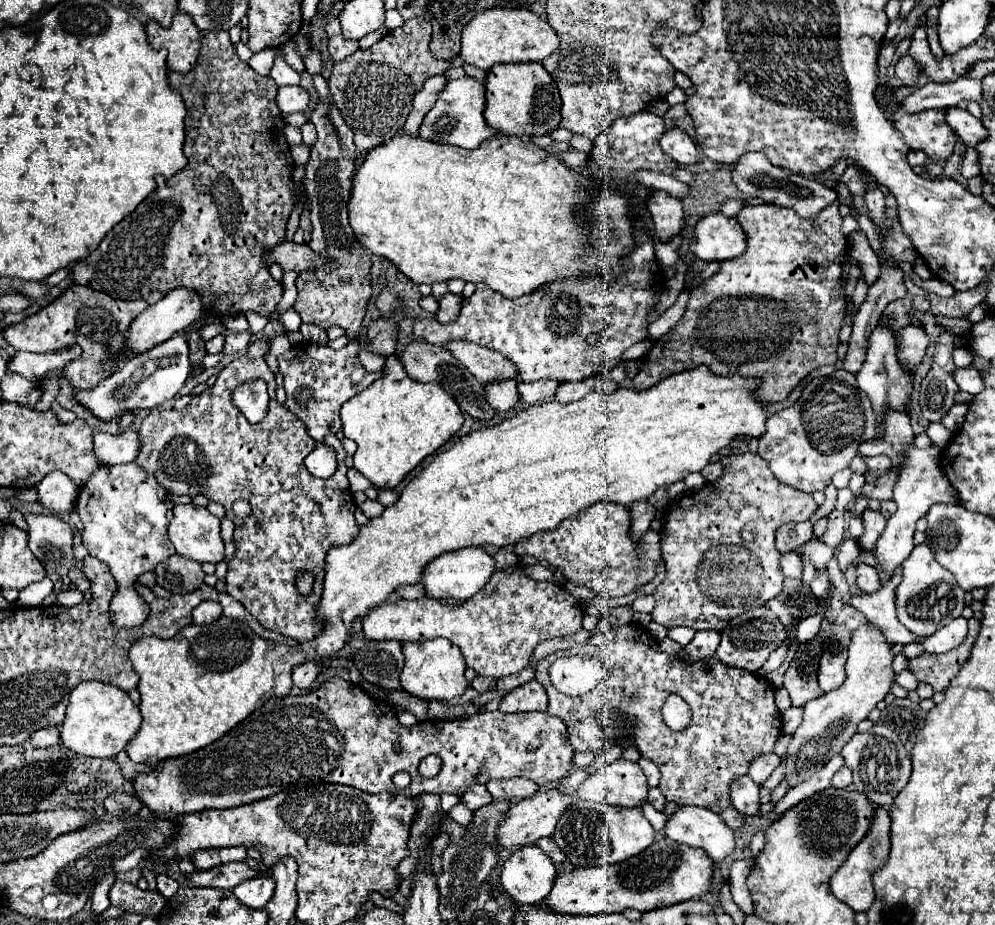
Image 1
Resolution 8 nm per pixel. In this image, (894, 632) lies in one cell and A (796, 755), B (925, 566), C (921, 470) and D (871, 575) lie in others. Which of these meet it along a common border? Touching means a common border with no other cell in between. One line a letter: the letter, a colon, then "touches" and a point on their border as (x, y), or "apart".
A: touches (880, 632)
B: touches (895, 604)
C: touches (894, 572)
D: touches (874, 591)

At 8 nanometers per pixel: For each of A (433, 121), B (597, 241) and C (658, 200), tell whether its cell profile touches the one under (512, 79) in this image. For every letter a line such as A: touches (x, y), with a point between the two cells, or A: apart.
A: touches (484, 111)
B: touches (513, 135)
C: apart

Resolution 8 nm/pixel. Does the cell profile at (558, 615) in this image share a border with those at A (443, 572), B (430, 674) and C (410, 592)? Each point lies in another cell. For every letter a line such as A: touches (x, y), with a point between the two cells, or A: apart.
A: touches (482, 587)
B: touches (441, 637)
C: touches (413, 599)

